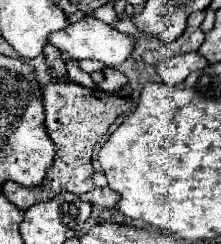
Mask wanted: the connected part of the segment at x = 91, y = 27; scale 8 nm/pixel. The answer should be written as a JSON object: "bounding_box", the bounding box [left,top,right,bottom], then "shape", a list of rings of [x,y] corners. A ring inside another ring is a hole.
{"bounding_box":[50,16,136,68],"shape":[[[86,16],[82,20],[78,20],[76,24],[70,24],[68,28],[52,34],[50,44],[58,46],[62,52],[66,52],[72,60],[82,60],[82,58],[90,58],[90,60],[98,60],[104,62],[108,68],[116,68],[120,66],[134,50],[136,46],[136,38],[124,32],[118,32],[114,26],[94,18],[94,16]]]}

